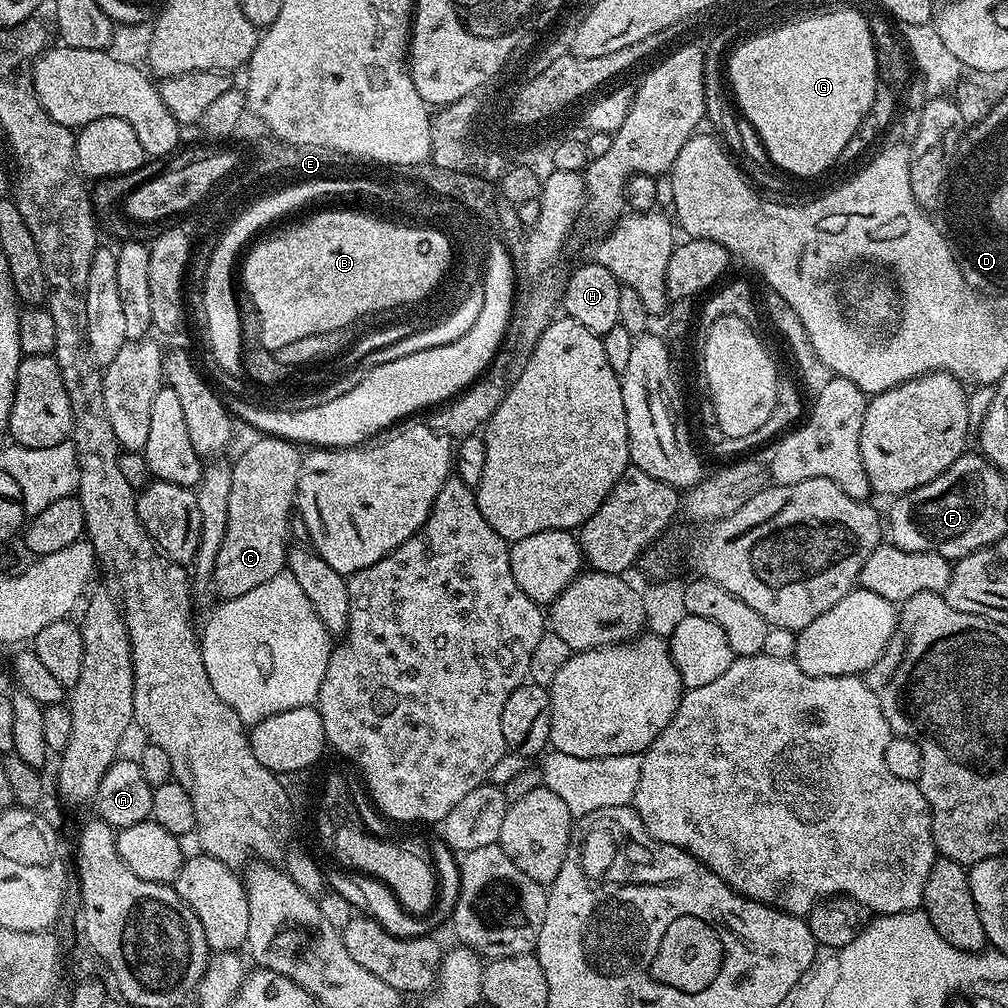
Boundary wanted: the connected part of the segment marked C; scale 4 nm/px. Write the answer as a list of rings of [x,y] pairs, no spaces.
[[[264,434],[256,439],[260,440],[230,464],[230,518],[212,575],[213,585],[218,586],[224,600],[233,600],[254,590],[254,586],[262,586],[262,582],[270,582],[285,571],[288,559],[290,517],[296,503],[302,452],[293,441],[278,436]]]

